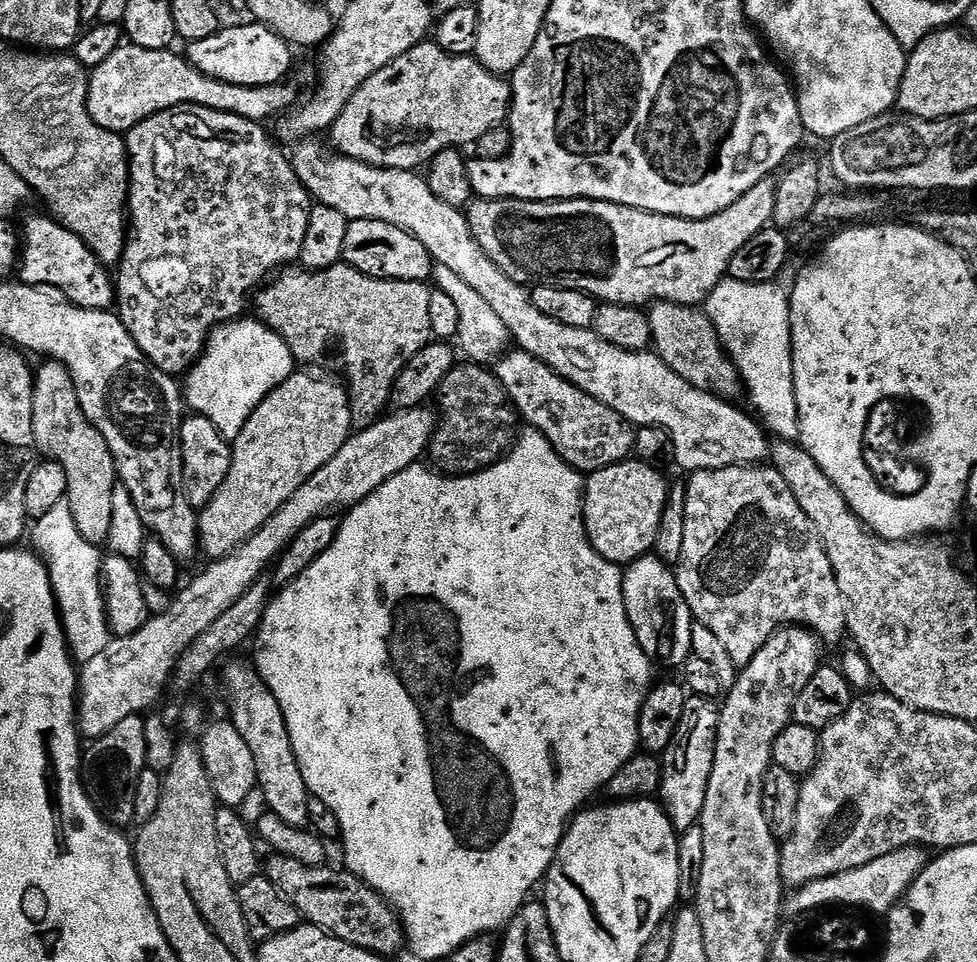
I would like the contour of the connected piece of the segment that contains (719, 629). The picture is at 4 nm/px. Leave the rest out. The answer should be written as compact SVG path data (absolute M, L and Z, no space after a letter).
M775 467L712 468L708 472L691 473L686 485L685 541L682 542L680 563L675 569L676 581L690 606L693 617L699 623L706 625L717 636L718 642L722 642L722 646L726 646L726 654L730 654L733 665L743 666L750 663L754 654L758 654L758 650L762 650L762 646L766 646L768 639L785 626L810 628L825 645L836 644L840 639L845 639L848 631L848 607L844 604L842 590L838 590L836 575L830 566L830 558L824 549L820 529L814 526L814 522L810 522L810 518L802 510L802 506L798 506L798 498L794 498L790 486L786 486L786 478L782 478L782 474L778 474Z

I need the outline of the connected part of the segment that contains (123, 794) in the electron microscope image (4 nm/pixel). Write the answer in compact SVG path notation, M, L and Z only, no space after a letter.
M137 714L122 718L105 734L97 736L87 745L82 756L82 779L88 790L88 797L100 815L109 824L124 830L136 819L136 795L138 778L146 770L146 726L145 717Z

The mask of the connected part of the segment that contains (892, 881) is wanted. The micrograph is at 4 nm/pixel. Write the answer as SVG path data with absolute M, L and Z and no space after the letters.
M920 846L896 848L890 854L882 854L882 858L874 858L874 862L866 862L866 866L804 884L791 893L786 904L787 911L789 908L792 914L812 914L827 909L824 908L827 904L852 904L848 906L853 909L867 908L873 914L887 914L908 895L909 888L930 863L927 854Z

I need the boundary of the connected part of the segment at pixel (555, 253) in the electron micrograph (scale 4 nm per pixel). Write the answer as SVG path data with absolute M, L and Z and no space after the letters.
M772 178L758 182L749 192L742 194L742 198L738 198L738 202L726 206L726 210L722 210L716 216L707 216L701 220L683 220L681 216L659 216L656 212L643 212L637 208L627 208L621 204L611 204L601 200L519 200L517 204L512 204L512 212L516 212L516 216L512 216L512 232L508 232L508 236L516 236L516 244L512 244L512 248L516 248L516 256L512 256L512 260L516 260L516 268L520 268L520 272L524 272L524 276L532 276L532 286L545 284L562 290L578 290L586 293L587 296L596 297L597 301L610 304L648 306L657 300L669 300L675 304L700 306L707 301L708 295L720 285L721 280L729 275L731 259L755 235L773 223L776 186L777 181Z

